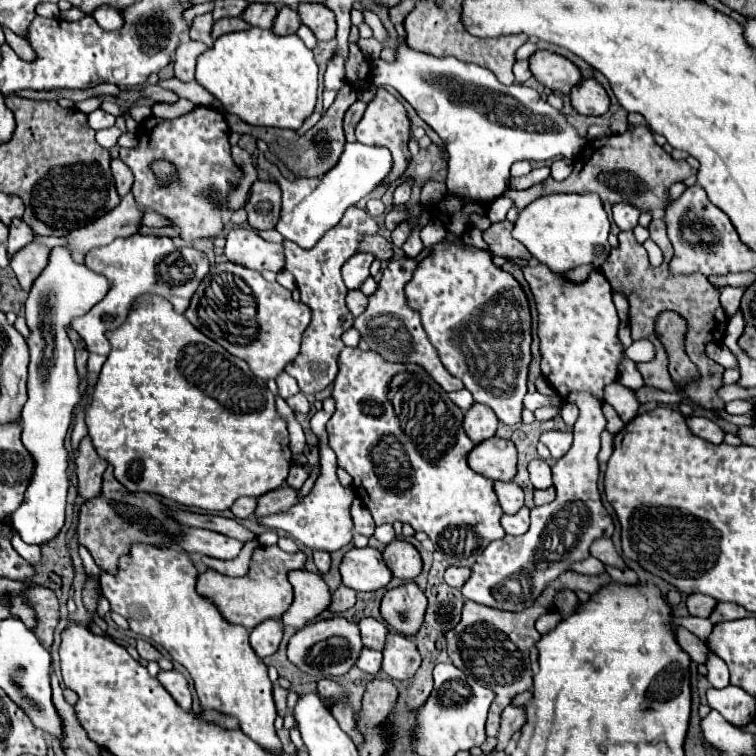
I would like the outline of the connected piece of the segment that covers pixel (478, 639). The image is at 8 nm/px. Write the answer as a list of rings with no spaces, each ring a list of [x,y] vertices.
[[[565,572],[559,576],[555,582],[547,586],[547,590],[535,600],[533,606],[525,608],[523,612],[505,612],[505,610],[493,610],[481,604],[475,604],[471,600],[465,602],[463,606],[463,618],[461,622],[447,632],[447,652],[451,662],[463,670],[467,676],[475,678],[479,684],[491,688],[497,696],[489,708],[489,718],[487,718],[487,736],[497,736],[499,732],[499,722],[501,722],[501,712],[505,706],[511,704],[511,700],[533,688],[533,672],[531,672],[531,662],[529,662],[529,650],[535,646],[541,638],[541,634],[535,630],[535,622],[551,612],[553,602],[557,592],[561,590],[583,590],[587,594],[595,594],[597,590],[609,586],[613,580],[609,574],[603,576],[585,576],[577,572]]]

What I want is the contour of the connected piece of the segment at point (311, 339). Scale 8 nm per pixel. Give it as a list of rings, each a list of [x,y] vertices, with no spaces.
[[[351,206],[343,214],[341,222],[327,230],[325,236],[309,250],[299,248],[291,240],[283,240],[287,264],[285,268],[295,276],[297,288],[301,292],[301,302],[307,304],[313,310],[313,318],[309,328],[303,332],[301,338],[301,352],[299,356],[285,368],[289,376],[297,376],[299,388],[303,394],[317,394],[325,390],[339,372],[339,352],[345,348],[341,342],[341,334],[351,328],[353,316],[345,306],[345,294],[347,286],[341,280],[341,266],[347,258],[351,258],[357,252],[357,244],[363,234],[377,234],[377,220],[371,218],[365,210]]]

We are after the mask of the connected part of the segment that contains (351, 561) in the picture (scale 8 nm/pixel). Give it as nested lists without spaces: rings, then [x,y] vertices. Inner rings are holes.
[[[353,548],[343,556],[341,562],[343,584],[357,592],[373,592],[385,588],[391,580],[383,556],[375,548]]]

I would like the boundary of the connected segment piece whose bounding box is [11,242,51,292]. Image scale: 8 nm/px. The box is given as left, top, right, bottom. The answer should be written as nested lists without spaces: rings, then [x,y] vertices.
[[[31,242],[11,258],[11,268],[25,292],[31,290],[31,284],[37,280],[37,276],[47,266],[49,252],[51,252],[49,248]]]

